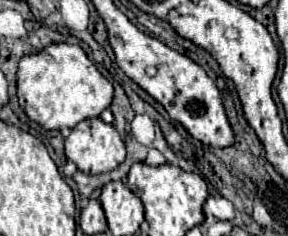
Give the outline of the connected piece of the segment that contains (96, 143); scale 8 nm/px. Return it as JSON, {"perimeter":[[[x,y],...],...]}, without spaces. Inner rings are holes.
{"perimeter":[[[92,118],[72,128],[66,138],[66,158],[84,174],[104,174],[124,162],[126,148],[112,124]]]}

